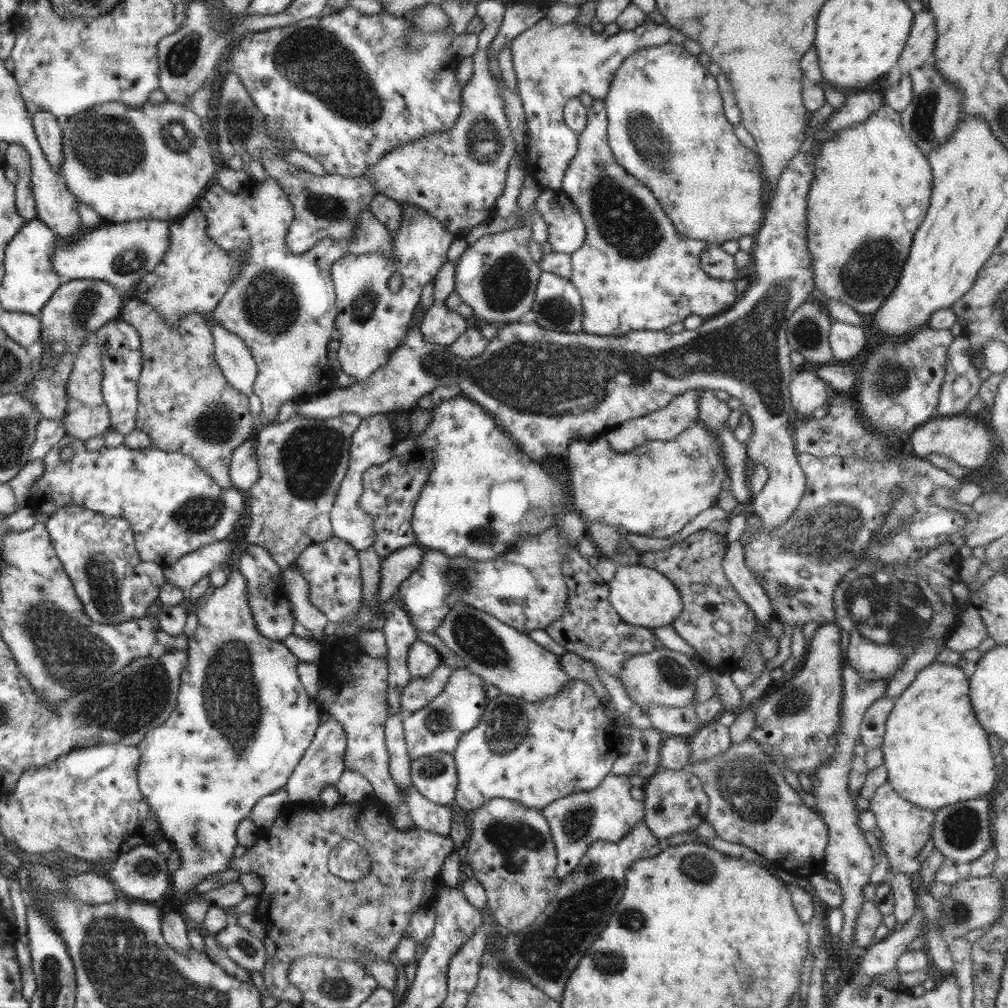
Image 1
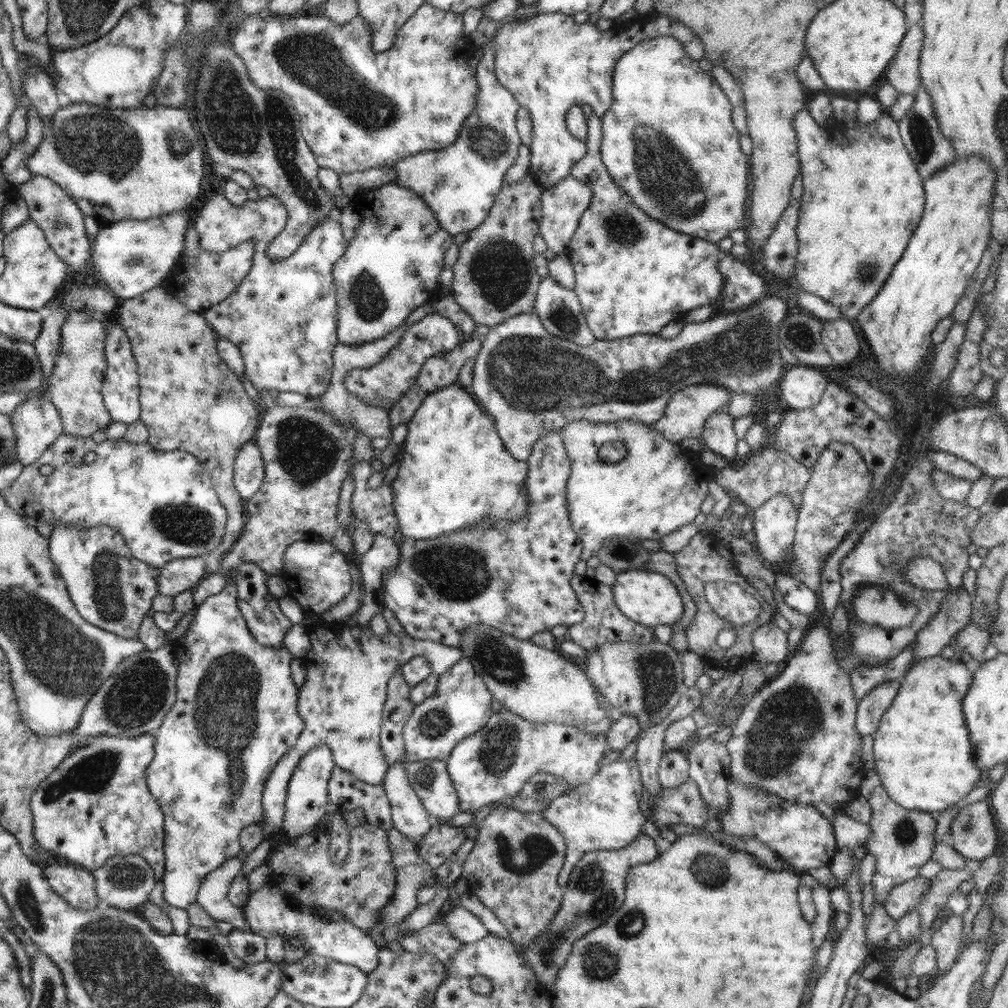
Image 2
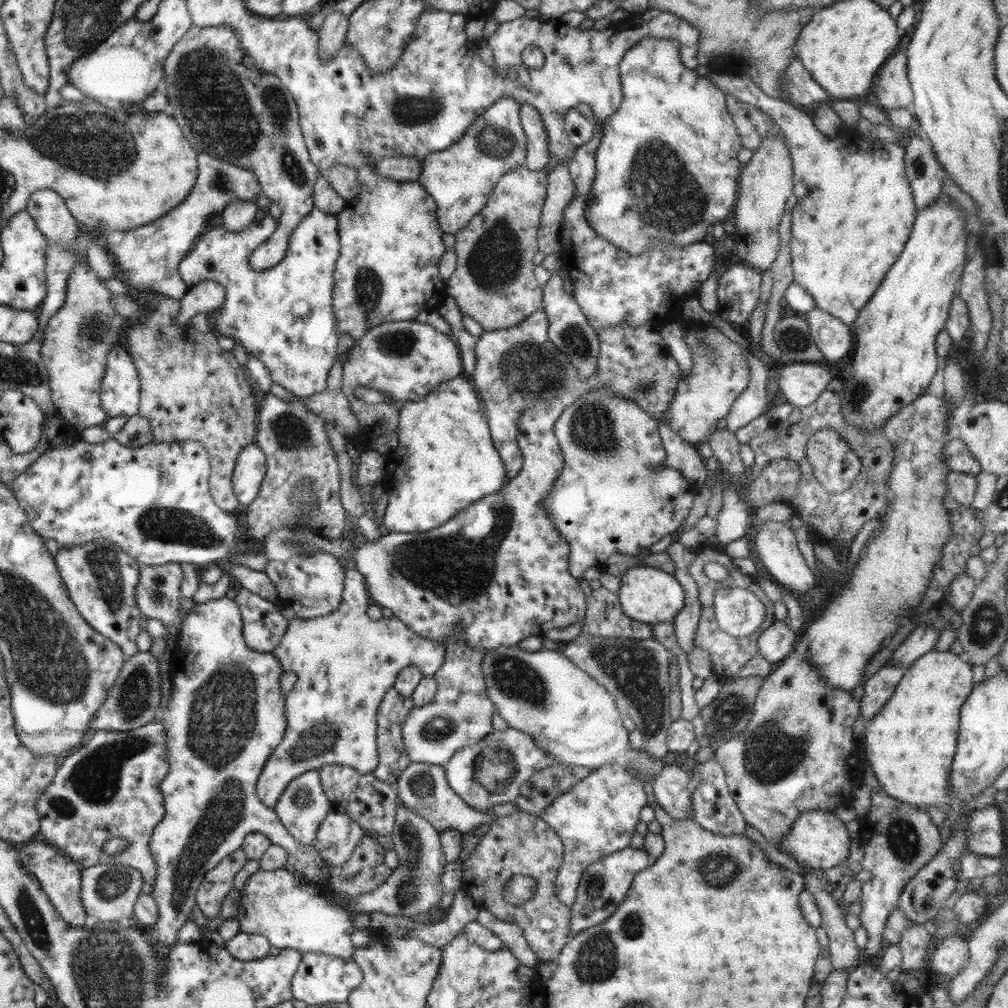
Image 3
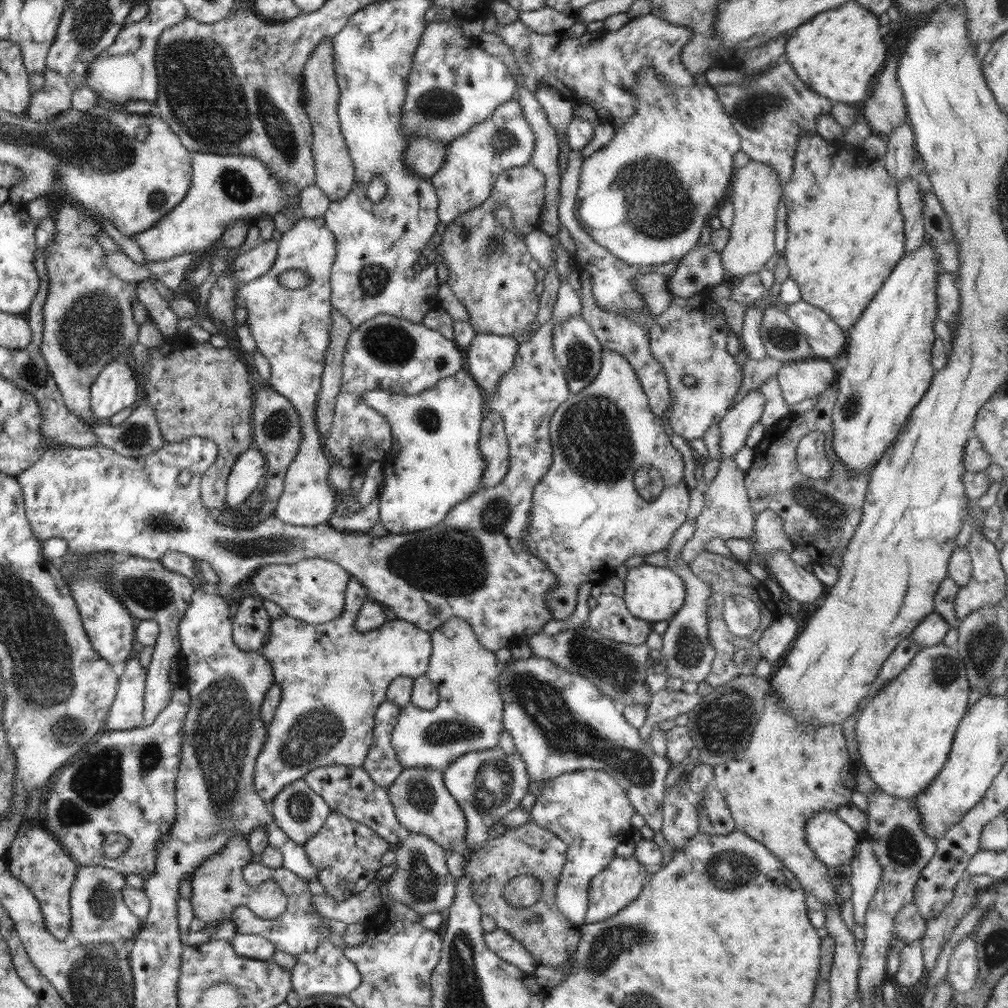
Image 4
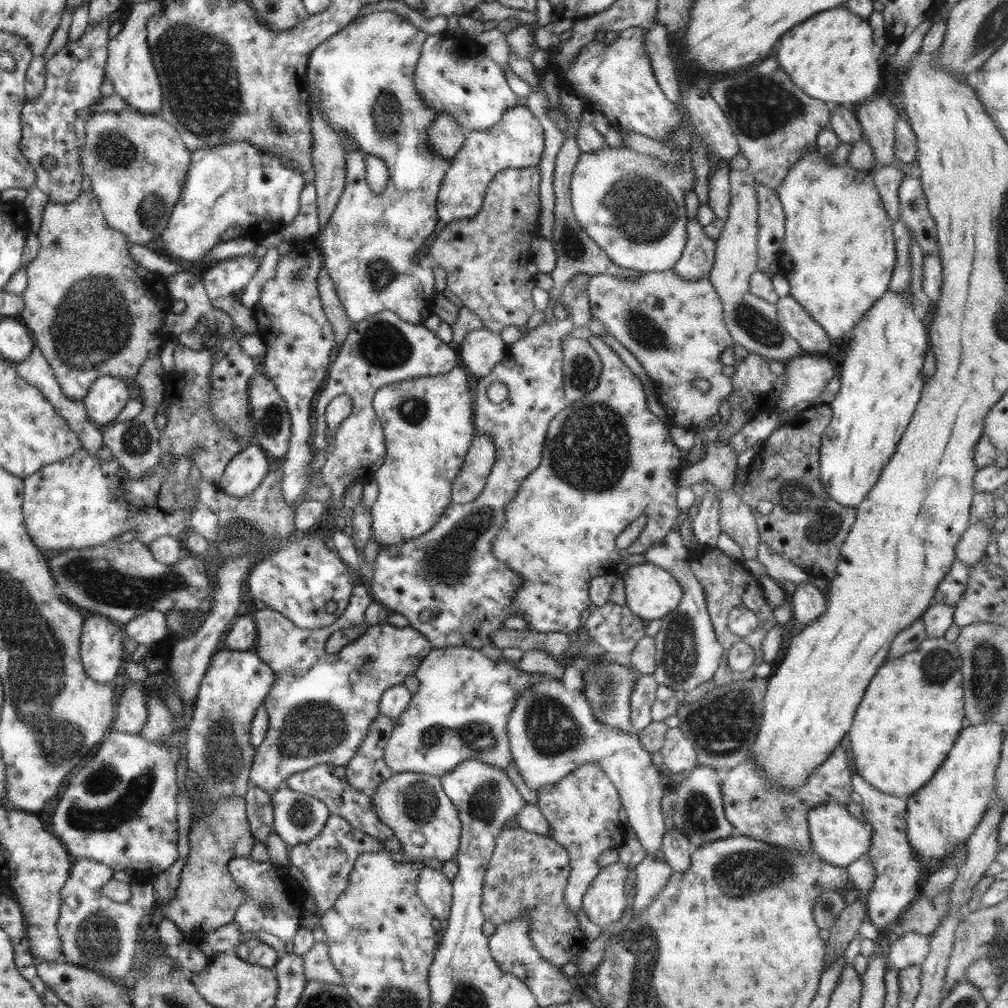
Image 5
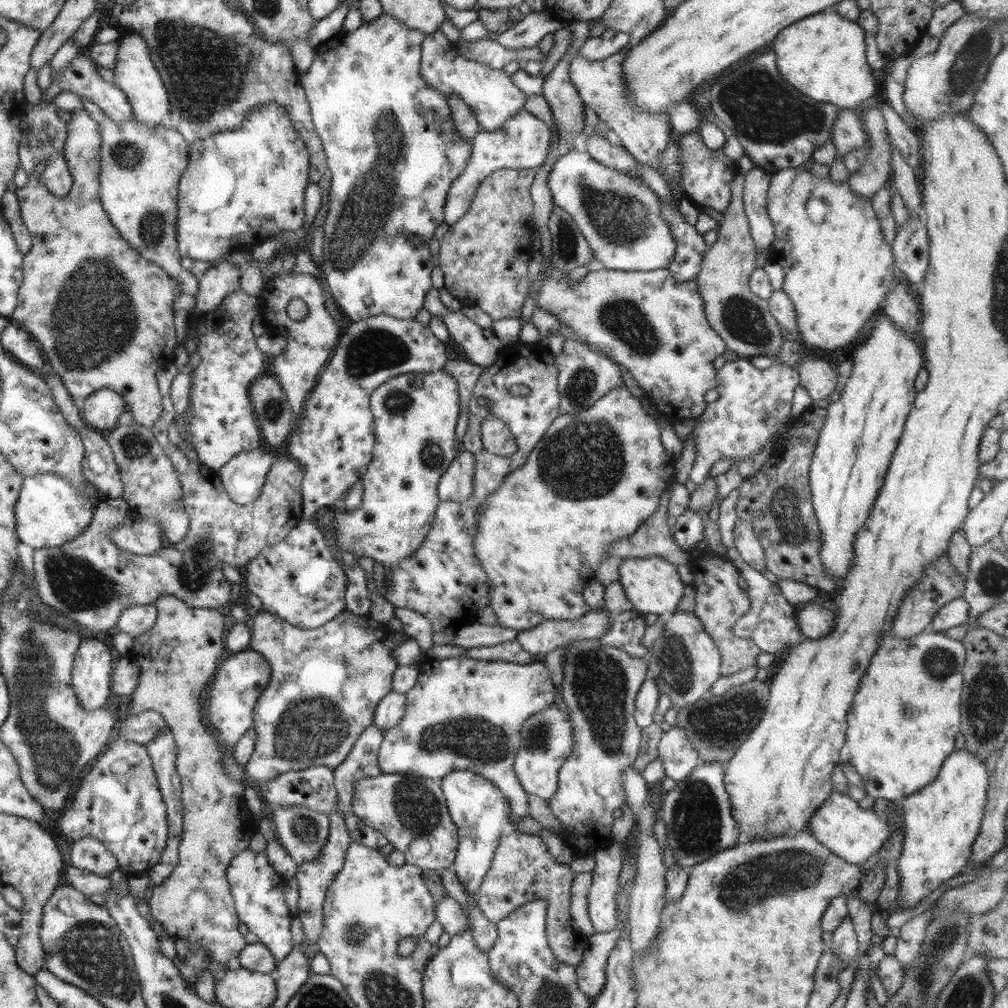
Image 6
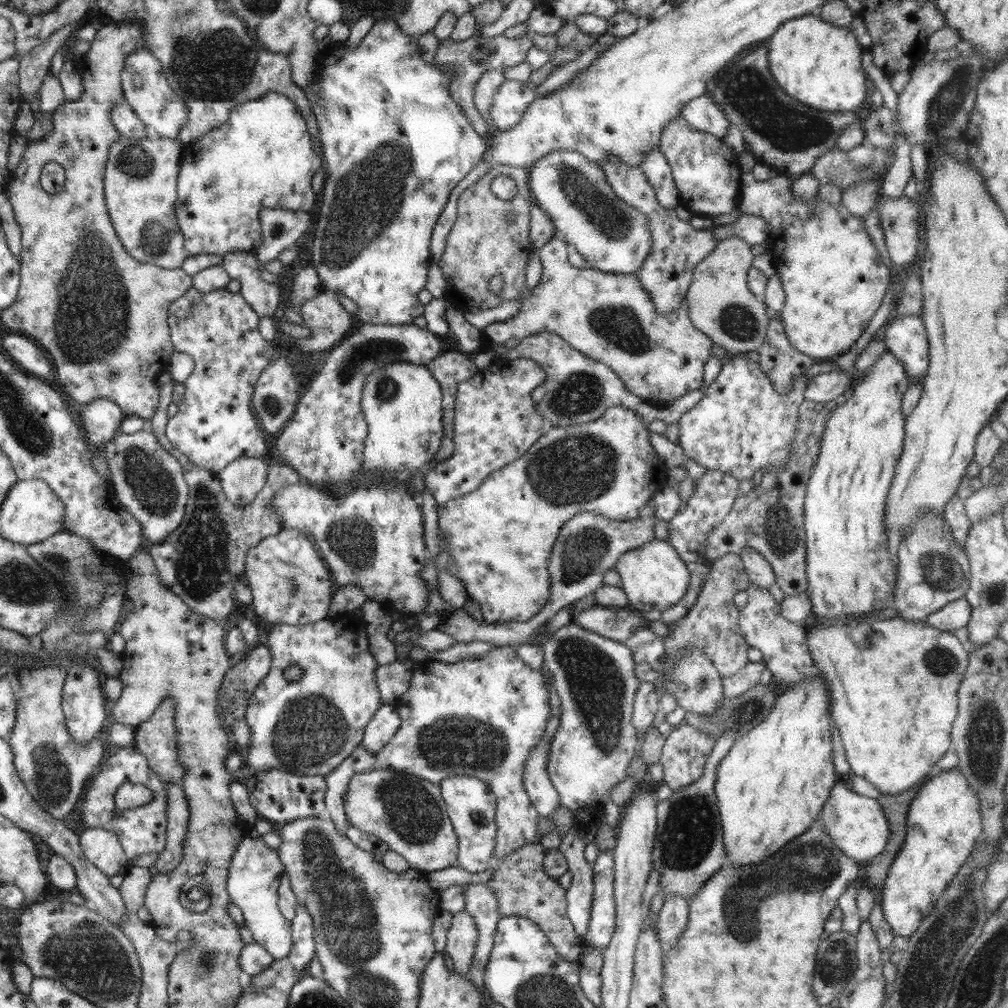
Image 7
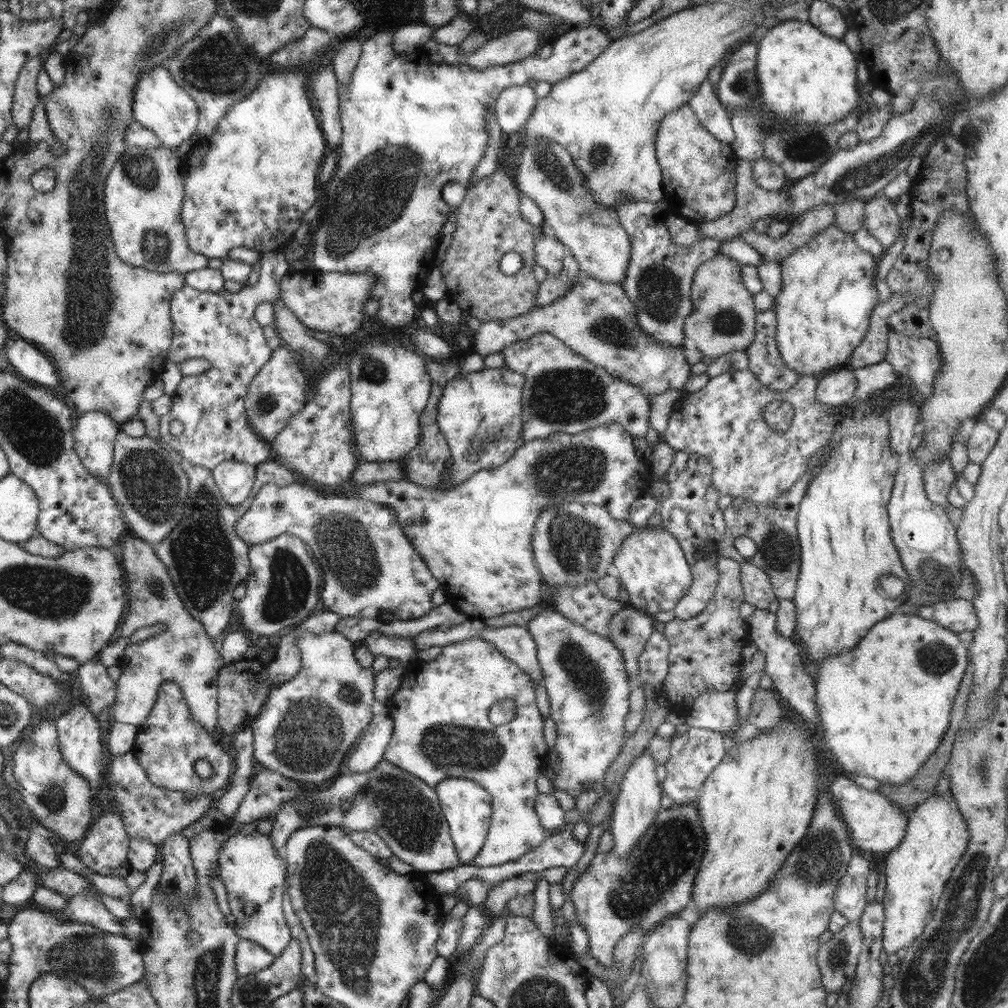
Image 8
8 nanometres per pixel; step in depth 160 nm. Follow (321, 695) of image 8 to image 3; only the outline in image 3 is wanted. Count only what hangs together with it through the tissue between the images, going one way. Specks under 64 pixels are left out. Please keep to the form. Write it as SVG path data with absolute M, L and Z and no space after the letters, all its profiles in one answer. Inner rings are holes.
M345 565L345 582L340 607L333 614L312 619L292 618L284 636L271 655L276 657L284 671L297 674L297 681L285 694L286 726L280 744L269 754L257 778L255 795L268 808L274 809L280 795L291 780L325 764L351 766L362 774L372 773L378 766L377 711L380 701L394 686L399 672L408 666L417 666L423 676L433 677L446 656L443 644L422 638L395 617L371 620L367 616L368 592L364 576L353 566Z

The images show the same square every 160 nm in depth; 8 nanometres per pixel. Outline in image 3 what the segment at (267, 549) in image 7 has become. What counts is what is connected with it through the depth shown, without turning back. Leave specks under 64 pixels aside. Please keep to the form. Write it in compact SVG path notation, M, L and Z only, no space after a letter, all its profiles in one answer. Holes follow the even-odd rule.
M319 550L316 554L303 554L292 560L284 562L284 572L296 584L274 584L279 600L284 598L284 603L294 610L296 616L302 619L312 619L333 614L342 601L345 582L345 565L332 554Z

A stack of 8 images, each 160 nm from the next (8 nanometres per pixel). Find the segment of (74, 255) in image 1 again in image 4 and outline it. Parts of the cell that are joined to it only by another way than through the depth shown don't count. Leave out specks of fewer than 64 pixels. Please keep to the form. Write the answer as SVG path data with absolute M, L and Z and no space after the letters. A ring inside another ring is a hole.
M191 151L192 176L186 196L166 216L150 230L134 235L131 239L138 243L147 261L161 261L184 253L197 250L208 250L221 242L221 237L230 224L237 220L249 220L254 223L257 218L267 214L268 216L283 215L287 202L291 196L297 194L297 188L292 183L283 185L277 178L270 174L270 170L252 156L234 156L224 154L204 154Z

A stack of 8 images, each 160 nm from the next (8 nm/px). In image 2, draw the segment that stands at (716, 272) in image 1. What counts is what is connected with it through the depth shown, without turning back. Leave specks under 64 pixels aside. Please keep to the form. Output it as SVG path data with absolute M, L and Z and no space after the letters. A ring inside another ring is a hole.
M723 254L719 269L724 277L723 304L725 310L716 310L718 316L748 307L765 295L764 279L730 254Z

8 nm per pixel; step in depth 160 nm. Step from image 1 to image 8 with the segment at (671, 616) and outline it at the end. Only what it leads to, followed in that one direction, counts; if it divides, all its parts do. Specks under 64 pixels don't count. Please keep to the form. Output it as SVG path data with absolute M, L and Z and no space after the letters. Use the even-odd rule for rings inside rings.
M663 527L637 529L624 538L613 558L614 573L630 595L629 606L648 616L672 611L686 596L692 583L691 565L685 559L679 542Z

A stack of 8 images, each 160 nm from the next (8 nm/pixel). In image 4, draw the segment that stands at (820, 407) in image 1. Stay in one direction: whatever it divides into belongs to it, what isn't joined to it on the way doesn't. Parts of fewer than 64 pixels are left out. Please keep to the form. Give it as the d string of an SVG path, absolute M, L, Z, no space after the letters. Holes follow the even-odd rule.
M822 358L785 363L777 375L788 408L806 398L818 397L837 379L835 368Z

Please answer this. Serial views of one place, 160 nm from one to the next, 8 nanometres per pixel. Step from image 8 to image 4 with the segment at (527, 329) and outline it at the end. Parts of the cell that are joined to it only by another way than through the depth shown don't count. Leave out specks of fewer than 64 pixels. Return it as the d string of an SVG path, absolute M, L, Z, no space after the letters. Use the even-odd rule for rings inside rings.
M702 291L690 298L672 295L668 308L656 315L656 318L651 317L649 309L626 311L625 316L647 328L650 352L666 371L671 400L669 423L672 430L687 442L701 438L706 429L717 426L728 412L728 406L744 380L740 365L726 351L729 326L723 309L712 301L710 291ZM686 375L693 376L697 385L684 385L682 379Z

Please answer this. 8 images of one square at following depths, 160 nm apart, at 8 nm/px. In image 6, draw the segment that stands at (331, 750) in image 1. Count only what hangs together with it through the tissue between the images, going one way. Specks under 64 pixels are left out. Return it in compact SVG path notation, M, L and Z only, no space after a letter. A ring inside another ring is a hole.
M279 806L270 812L269 819L277 834L276 840L297 866L313 862L322 853L329 837L327 813L306 806Z

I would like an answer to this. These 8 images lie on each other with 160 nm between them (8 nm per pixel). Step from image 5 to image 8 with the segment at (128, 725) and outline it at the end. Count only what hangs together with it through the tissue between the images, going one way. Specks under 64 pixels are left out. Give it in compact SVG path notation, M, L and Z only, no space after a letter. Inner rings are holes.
M163 682L160 685L148 719L137 727L136 740L131 751L154 786L185 794L211 794L220 788L226 788L228 778L232 777L230 772L233 760L219 742L192 718L182 691L176 683ZM200 758L205 758L212 765L213 773L209 778L200 778L194 771L194 763Z

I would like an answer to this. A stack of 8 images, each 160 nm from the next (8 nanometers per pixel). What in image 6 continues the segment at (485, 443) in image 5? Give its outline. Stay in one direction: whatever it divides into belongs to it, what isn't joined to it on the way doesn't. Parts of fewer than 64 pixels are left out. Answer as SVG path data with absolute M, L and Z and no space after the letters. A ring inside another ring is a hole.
M460 450L440 477L437 491L440 501L464 502L473 487L475 458L470 450Z

